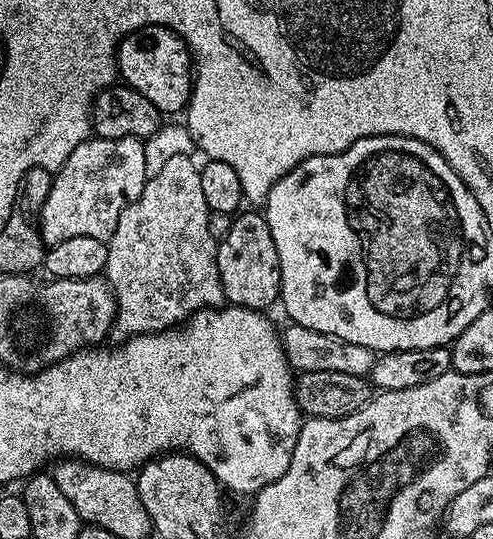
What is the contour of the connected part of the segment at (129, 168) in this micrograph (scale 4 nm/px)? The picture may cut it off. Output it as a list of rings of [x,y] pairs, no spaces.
[[[134,137],[84,140],[52,176],[52,188],[40,210],[40,236],[45,248],[69,237],[94,237],[107,243],[118,229],[118,217],[138,197],[148,180],[144,144]]]

